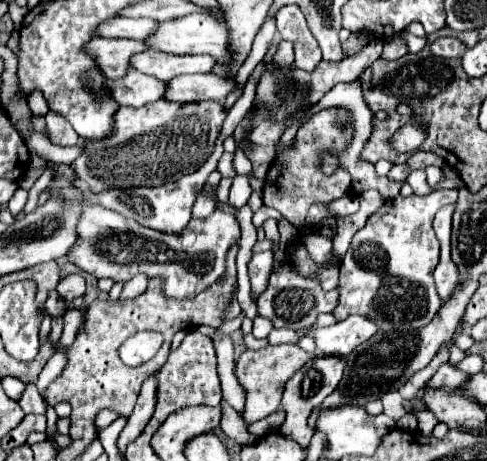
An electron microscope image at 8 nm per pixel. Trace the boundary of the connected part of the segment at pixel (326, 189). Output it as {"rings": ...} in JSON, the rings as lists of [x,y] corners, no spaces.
{"rings":[[[325,109],[313,115],[299,131],[297,131],[297,149],[293,153],[281,151],[281,155],[271,163],[263,185],[263,203],[267,207],[277,209],[283,217],[289,219],[295,227],[305,223],[305,215],[309,207],[317,201],[333,201],[349,193],[349,175],[335,173],[333,177],[325,177],[321,169],[317,169],[317,157],[325,149],[345,149],[353,135],[353,127],[349,125],[349,117],[341,113],[341,109]]]}

